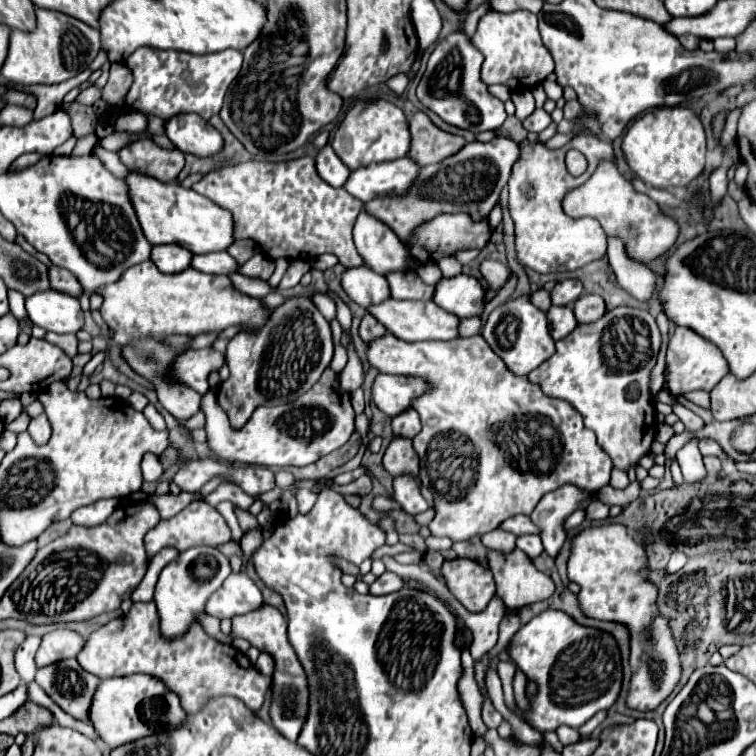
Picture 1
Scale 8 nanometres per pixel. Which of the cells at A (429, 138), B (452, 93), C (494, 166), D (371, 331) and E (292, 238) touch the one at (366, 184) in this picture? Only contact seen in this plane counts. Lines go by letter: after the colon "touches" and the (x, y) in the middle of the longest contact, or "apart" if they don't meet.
A: touches (414, 160)
B: apart
C: touches (395, 195)
D: apart
E: touches (353, 195)

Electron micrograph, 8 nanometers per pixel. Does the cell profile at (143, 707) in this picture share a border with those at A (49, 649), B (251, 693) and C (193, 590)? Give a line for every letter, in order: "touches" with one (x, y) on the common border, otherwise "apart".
A: apart
B: touches (158, 679)
C: apart

